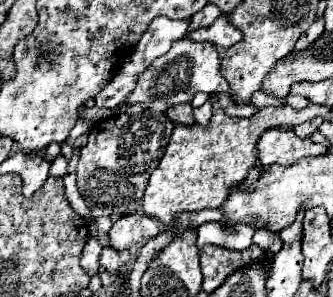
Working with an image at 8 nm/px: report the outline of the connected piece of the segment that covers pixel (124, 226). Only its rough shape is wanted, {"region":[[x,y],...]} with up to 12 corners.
{"region":[[130,214],[108,232],[110,248],[134,252],[160,232],[154,218]]}

